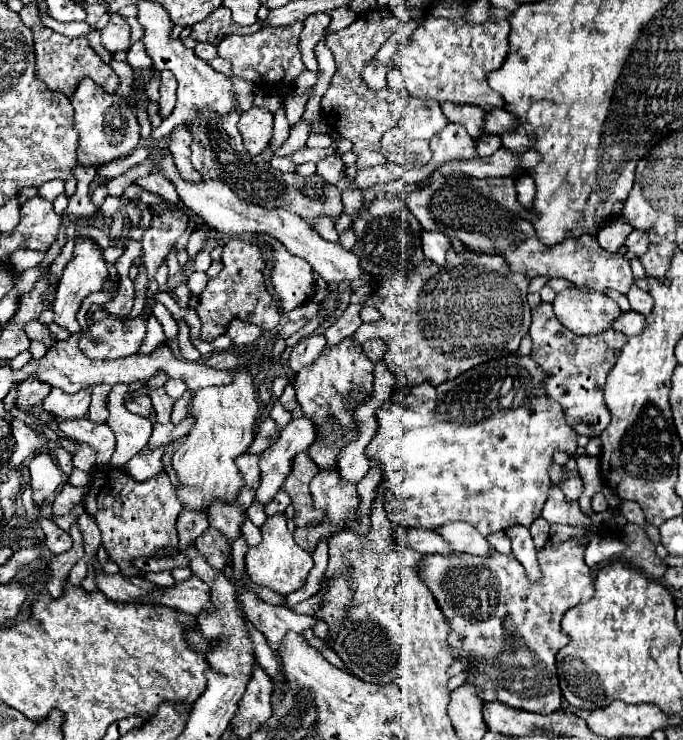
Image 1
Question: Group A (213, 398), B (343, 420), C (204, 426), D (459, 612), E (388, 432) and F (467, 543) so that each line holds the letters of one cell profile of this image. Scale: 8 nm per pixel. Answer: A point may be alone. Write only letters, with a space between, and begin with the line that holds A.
A C
B
D
E
F

